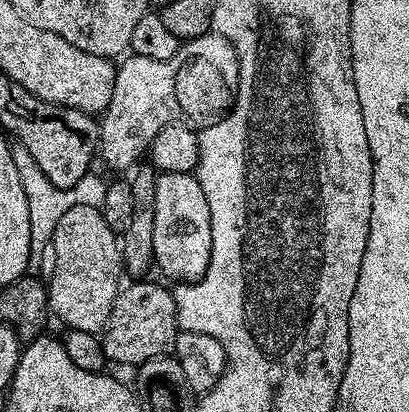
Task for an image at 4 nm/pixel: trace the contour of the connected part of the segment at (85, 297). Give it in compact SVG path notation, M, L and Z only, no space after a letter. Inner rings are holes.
M81 205L63 213L63 217L59 219L59 224L55 227L55 233L52 235L51 267L52 263L51 277L47 279L50 314L74 331L93 334L102 332L110 317L110 311L114 307L117 292L121 288L119 277L122 278L123 268L118 236L107 225L100 208Z

